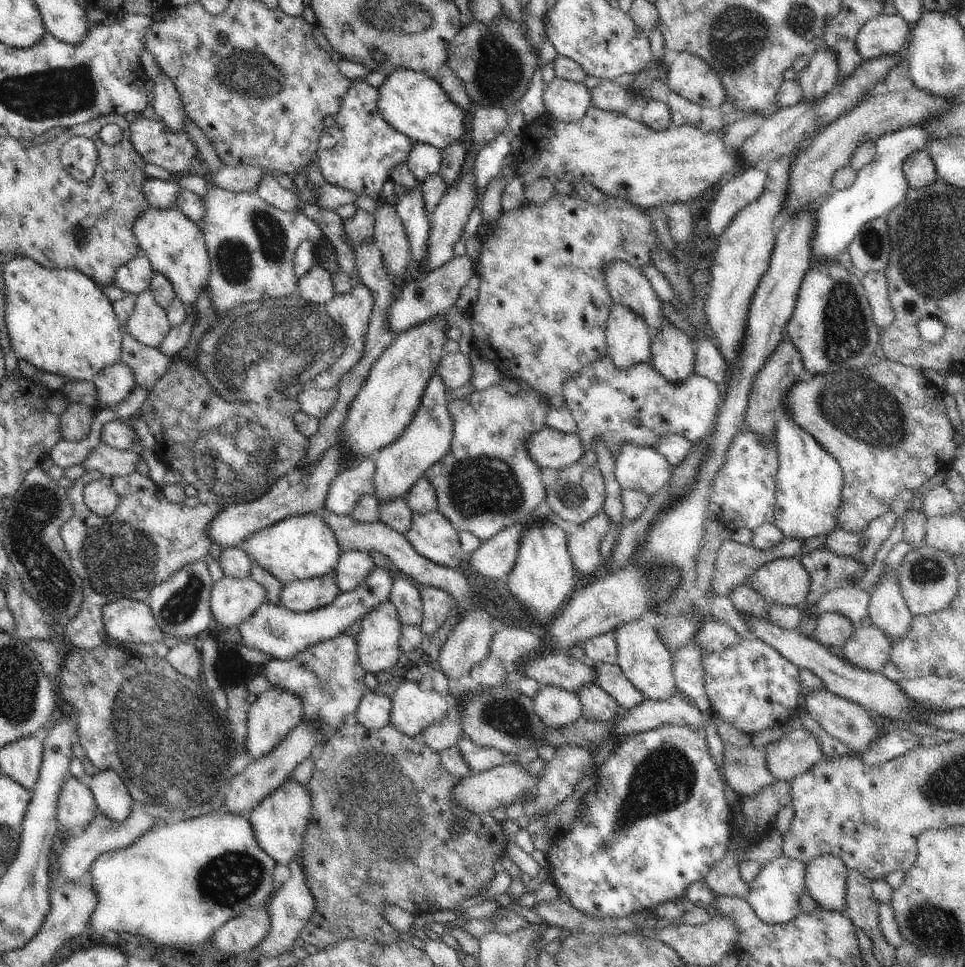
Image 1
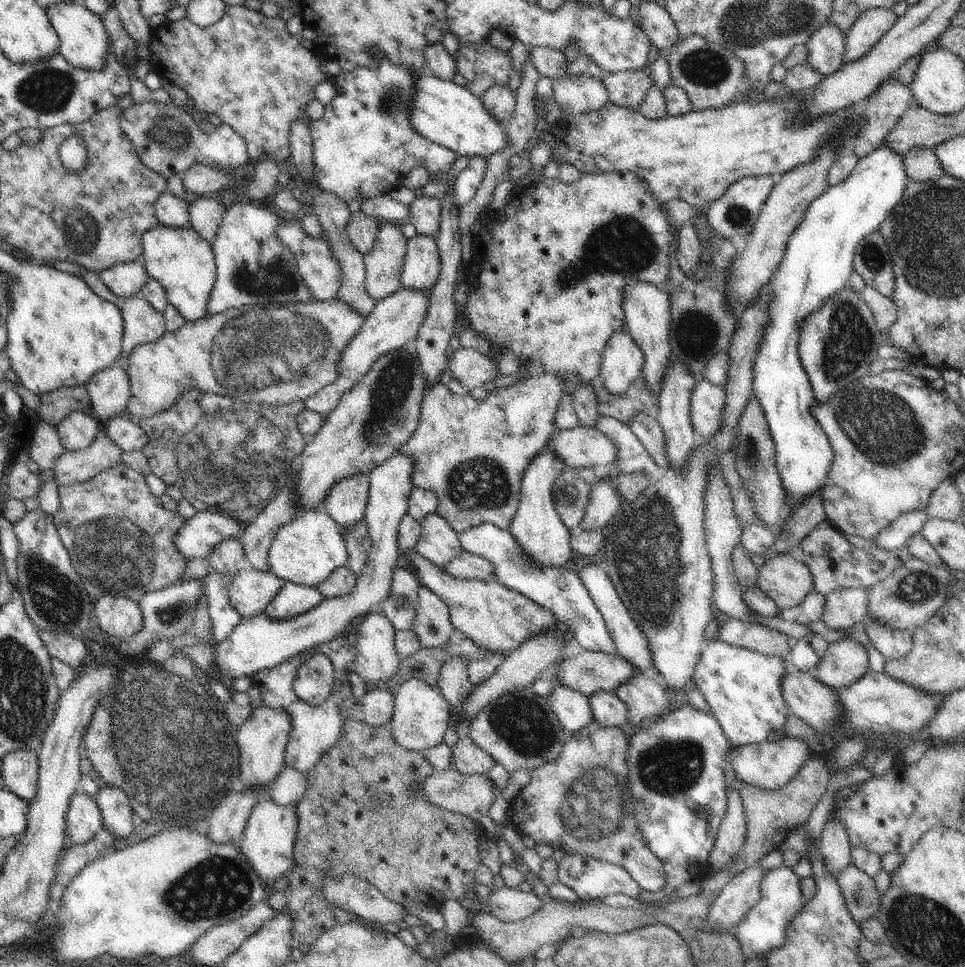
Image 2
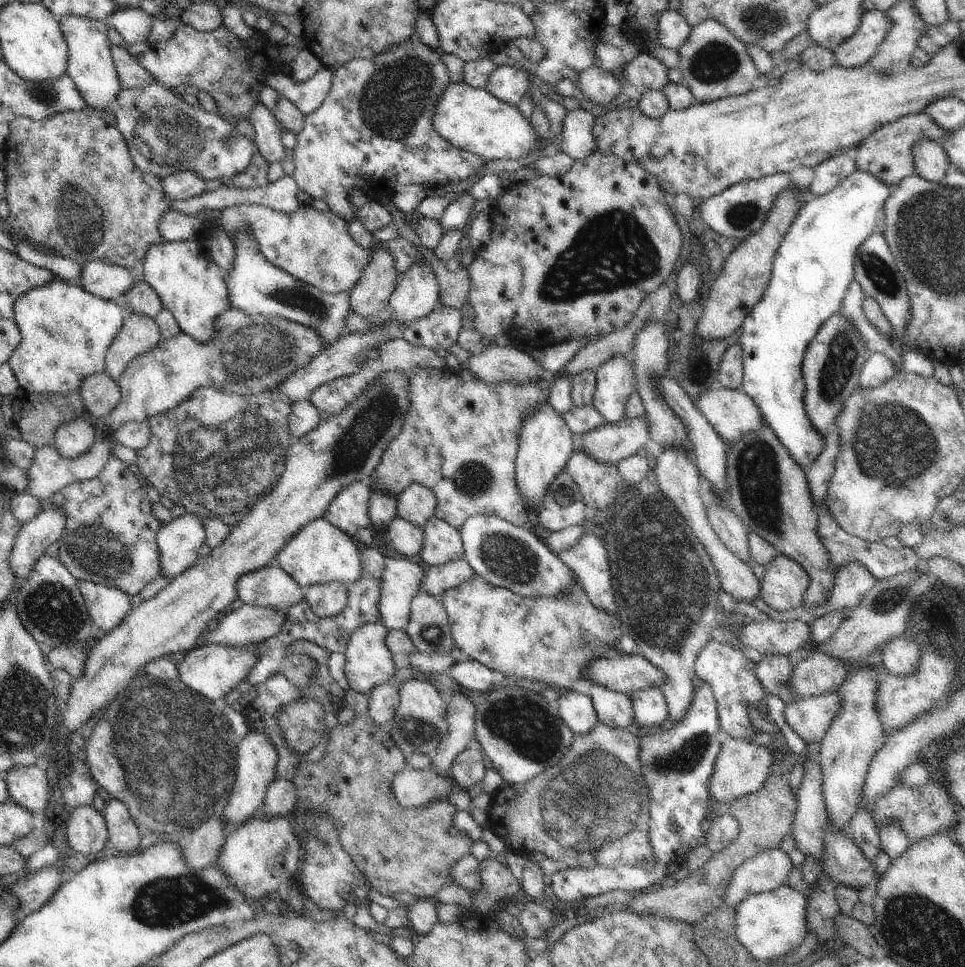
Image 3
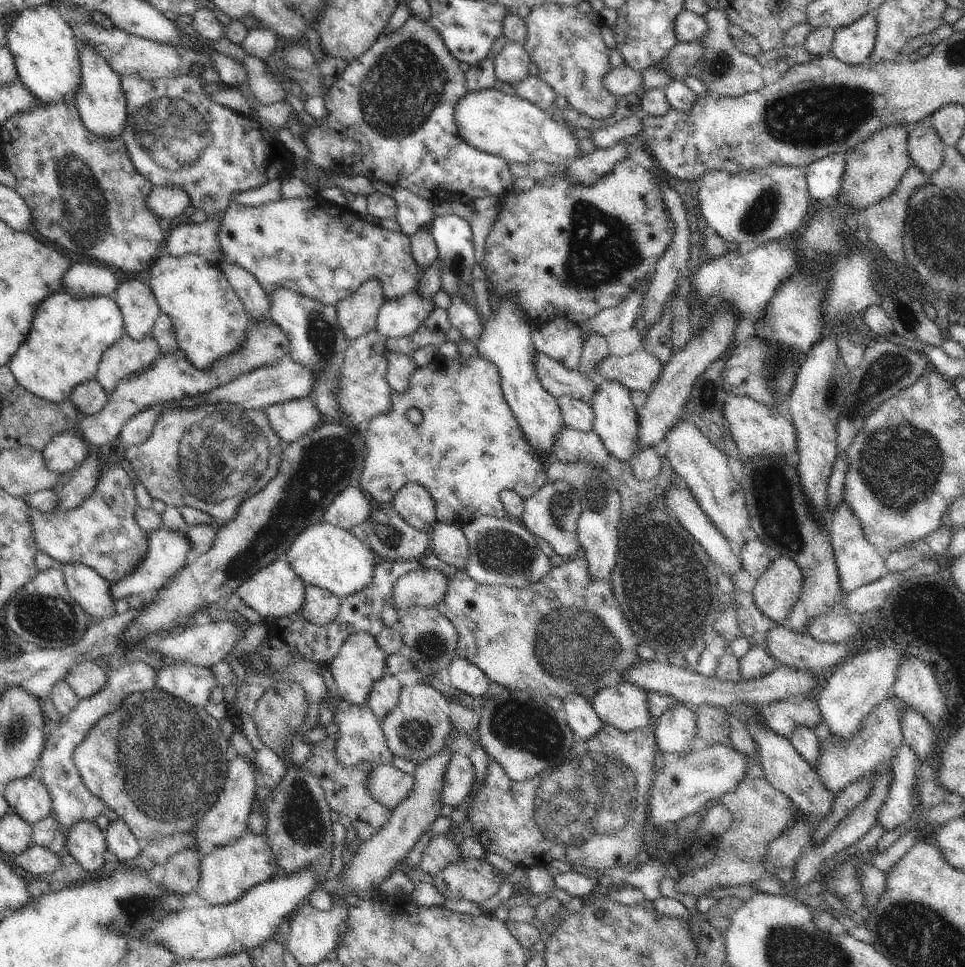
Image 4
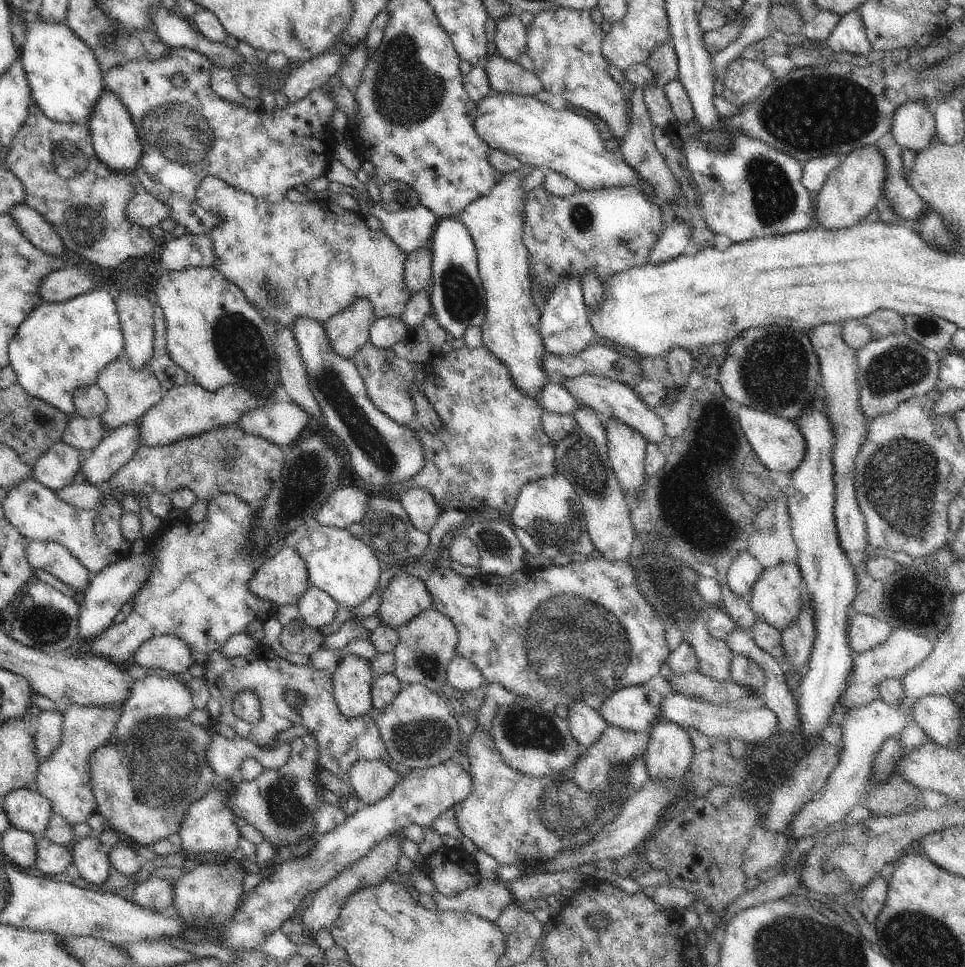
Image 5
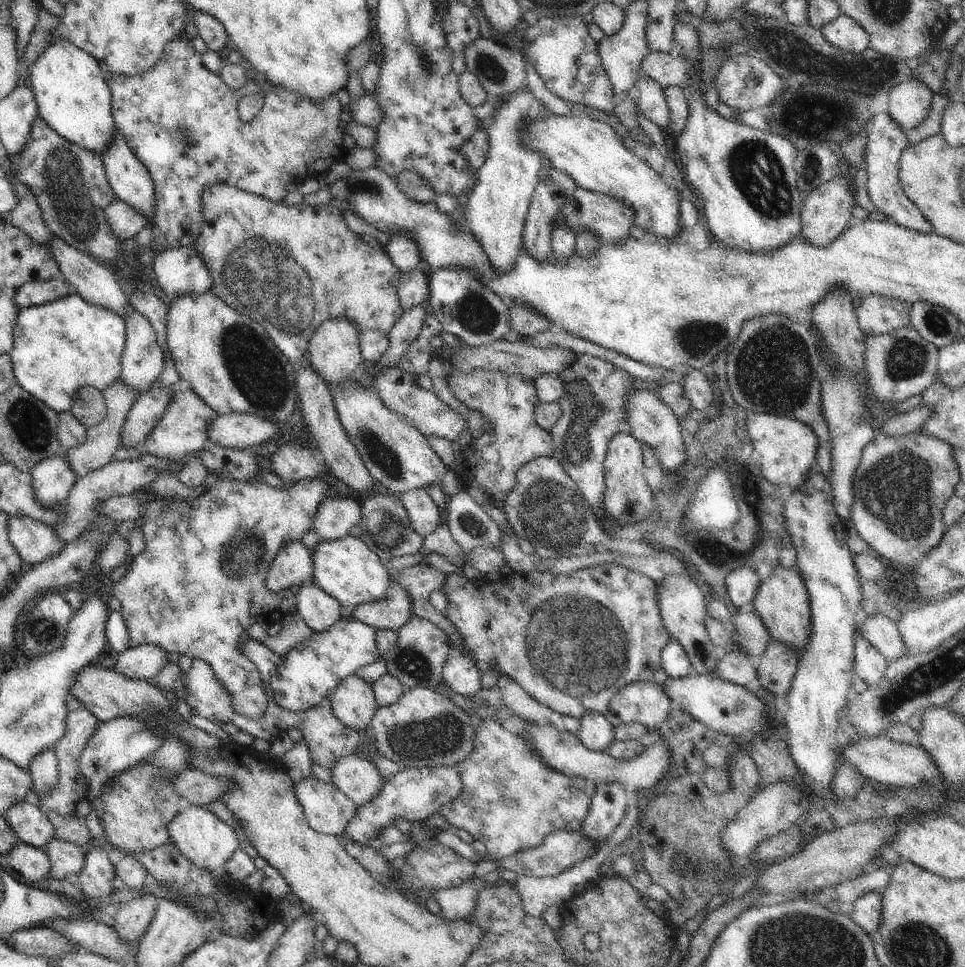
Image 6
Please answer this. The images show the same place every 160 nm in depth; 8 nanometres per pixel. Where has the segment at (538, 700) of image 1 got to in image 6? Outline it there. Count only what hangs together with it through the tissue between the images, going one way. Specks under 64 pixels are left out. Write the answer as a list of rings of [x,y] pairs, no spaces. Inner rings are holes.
[[[586,712],[580,719],[579,740],[592,751],[607,751],[615,741],[614,726],[598,712]]]

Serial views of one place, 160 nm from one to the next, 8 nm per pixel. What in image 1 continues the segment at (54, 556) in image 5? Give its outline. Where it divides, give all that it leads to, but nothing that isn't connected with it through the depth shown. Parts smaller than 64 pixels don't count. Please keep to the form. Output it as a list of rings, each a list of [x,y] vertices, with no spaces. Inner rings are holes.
[[[126,598],[107,604],[103,610],[103,627],[107,636],[117,642],[168,642],[165,632],[155,623],[147,601]]]

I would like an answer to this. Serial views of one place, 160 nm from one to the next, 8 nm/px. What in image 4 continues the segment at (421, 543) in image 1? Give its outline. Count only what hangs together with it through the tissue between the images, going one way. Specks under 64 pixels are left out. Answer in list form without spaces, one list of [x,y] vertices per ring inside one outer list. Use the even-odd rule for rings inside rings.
[[[436,523],[433,528],[429,547],[442,562],[464,569],[470,553],[466,535],[460,526]]]

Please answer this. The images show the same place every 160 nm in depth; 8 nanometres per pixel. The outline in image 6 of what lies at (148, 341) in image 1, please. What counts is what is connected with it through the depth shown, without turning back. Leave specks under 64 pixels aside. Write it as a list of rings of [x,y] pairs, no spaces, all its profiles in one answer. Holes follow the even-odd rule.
[[[121,379],[116,380],[108,390],[101,392],[106,400],[108,414],[98,426],[91,426],[87,429],[86,440],[76,448],[64,452],[69,460],[72,472],[76,476],[76,480],[80,481],[86,474],[103,467],[113,460],[116,450],[121,446],[122,428],[127,422],[130,410],[136,404],[136,400],[141,396],[141,392],[134,392],[132,388],[126,388],[126,384]]]

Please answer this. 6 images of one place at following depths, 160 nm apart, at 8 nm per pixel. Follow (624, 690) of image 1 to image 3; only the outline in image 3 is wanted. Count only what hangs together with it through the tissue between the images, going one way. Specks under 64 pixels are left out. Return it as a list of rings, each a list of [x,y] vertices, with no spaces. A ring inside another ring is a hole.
[[[648,687],[627,694],[633,704],[636,726],[661,728],[669,710],[661,687]]]

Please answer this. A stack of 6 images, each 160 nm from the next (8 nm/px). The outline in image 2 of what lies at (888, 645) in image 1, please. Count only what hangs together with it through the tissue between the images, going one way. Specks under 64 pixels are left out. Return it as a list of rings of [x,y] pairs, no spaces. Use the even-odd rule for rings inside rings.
[[[850,637],[830,643],[814,676],[833,689],[853,685],[869,670],[868,650]]]

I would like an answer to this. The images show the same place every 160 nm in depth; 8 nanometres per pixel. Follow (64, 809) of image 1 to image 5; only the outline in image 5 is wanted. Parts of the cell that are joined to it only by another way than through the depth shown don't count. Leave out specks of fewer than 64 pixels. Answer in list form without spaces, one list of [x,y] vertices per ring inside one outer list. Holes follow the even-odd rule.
[[[92,833],[85,838],[78,840],[70,847],[73,854],[73,862],[79,870],[80,878],[86,880],[87,886],[102,884],[110,876],[110,866],[108,848],[100,841],[99,835]]]

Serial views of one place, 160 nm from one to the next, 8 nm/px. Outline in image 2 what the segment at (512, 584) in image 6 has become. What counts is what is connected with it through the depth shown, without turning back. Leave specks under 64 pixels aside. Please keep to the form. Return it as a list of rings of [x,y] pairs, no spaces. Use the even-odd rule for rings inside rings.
[[[415,549],[402,555],[406,555],[410,560],[419,582],[448,605],[450,622],[454,628],[464,632],[482,650],[490,654],[506,656],[508,652],[512,652],[526,642],[529,636],[537,635],[558,624],[551,610],[493,580],[456,578],[436,563],[418,554]]]

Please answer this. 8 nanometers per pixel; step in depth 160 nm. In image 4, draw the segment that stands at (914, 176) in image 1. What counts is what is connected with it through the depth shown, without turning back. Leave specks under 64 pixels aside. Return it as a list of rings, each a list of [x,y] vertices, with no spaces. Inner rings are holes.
[[[922,122],[913,124],[907,143],[913,164],[926,176],[933,175],[942,166],[946,146],[934,127],[924,128]]]

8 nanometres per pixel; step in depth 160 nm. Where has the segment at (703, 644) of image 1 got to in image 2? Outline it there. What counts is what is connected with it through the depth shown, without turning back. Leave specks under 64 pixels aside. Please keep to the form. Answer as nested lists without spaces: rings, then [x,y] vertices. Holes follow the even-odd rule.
[[[726,618],[719,626],[715,639],[767,655],[780,655],[788,658],[791,650],[788,636],[779,631],[763,627],[760,624],[751,625],[735,618]]]

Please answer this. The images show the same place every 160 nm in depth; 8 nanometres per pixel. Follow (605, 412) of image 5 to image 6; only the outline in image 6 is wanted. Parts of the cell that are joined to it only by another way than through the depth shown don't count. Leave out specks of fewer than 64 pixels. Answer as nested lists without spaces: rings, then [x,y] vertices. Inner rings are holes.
[[[635,390],[628,394],[626,398],[626,423],[630,431],[630,435],[640,444],[648,444],[658,456],[659,465],[662,466],[662,471],[672,472],[674,468],[678,468],[684,462],[686,456],[686,448],[684,447],[684,434],[680,427],[679,420],[666,407],[656,394],[648,390]]]

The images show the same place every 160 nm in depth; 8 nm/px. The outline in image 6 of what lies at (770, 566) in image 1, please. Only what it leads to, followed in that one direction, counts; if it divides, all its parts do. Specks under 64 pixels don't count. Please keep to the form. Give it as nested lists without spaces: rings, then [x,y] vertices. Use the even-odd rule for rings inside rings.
[[[781,565],[774,567],[772,574],[761,582],[753,603],[754,610],[762,618],[771,640],[790,646],[801,657],[812,636],[812,608],[799,570],[783,568]]]

